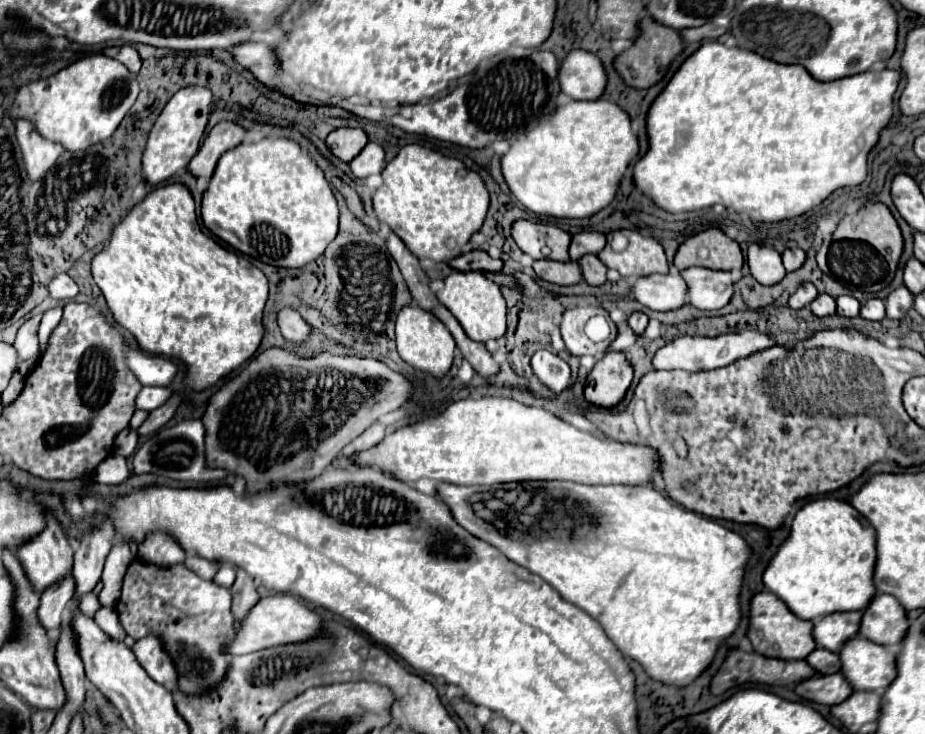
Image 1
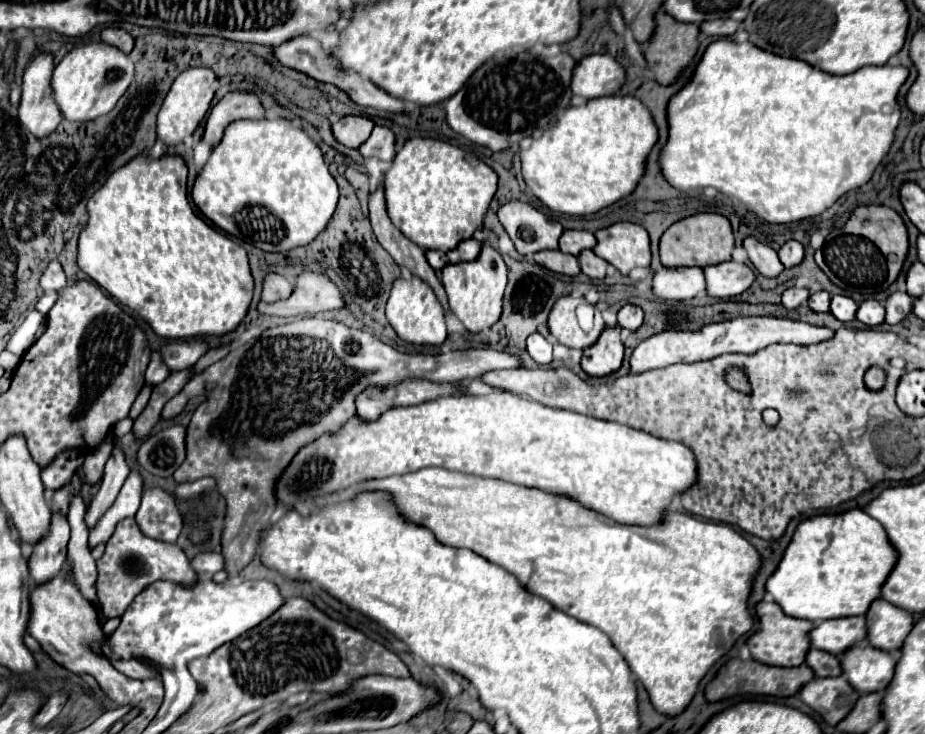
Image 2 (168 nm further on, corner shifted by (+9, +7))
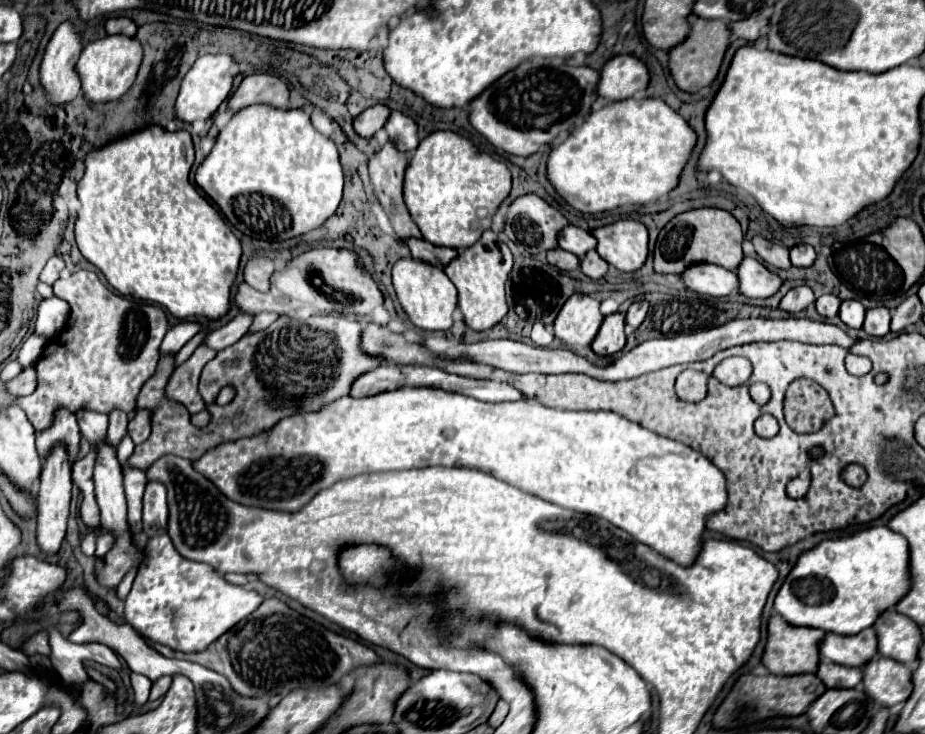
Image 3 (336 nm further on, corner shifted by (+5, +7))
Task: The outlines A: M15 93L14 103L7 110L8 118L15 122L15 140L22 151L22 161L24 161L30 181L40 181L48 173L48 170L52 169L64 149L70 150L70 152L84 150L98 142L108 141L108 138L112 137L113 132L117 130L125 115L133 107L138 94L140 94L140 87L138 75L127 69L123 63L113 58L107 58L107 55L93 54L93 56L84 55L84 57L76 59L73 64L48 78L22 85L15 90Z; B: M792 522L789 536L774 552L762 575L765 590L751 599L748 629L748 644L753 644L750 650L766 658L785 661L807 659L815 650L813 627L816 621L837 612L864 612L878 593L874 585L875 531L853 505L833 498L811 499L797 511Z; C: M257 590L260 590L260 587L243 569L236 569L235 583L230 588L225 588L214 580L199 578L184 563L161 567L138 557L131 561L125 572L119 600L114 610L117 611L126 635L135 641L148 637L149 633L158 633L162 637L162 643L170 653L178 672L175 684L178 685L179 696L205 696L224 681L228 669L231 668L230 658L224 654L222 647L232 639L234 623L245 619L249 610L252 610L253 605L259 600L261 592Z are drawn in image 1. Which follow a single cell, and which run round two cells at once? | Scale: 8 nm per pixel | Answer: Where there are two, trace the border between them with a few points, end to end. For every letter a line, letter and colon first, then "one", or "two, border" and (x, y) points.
A: two, border (15, 122), (22, 117), (27, 118), (44, 137), (52, 141), (58, 141), (64, 148)
B: two, border (765, 590), (774, 593), (792, 613), (801, 619), (809, 619), (814, 622)
C: two, border (230, 588), (230, 609), (235, 621)

